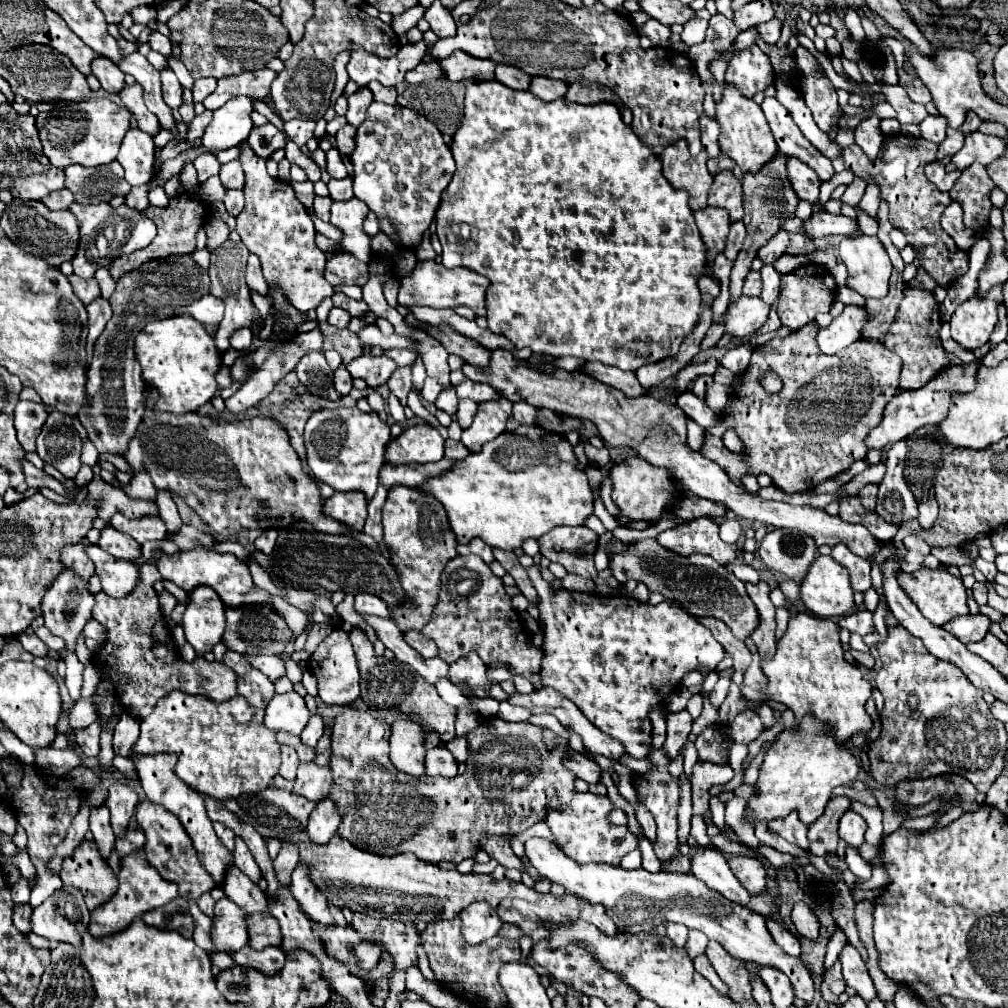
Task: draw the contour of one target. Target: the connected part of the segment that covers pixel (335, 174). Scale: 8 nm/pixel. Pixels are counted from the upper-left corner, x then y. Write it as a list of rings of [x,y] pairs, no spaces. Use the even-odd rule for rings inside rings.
[[[335,147],[327,151],[327,173],[329,173],[333,179],[343,179],[343,177],[347,177],[347,169],[345,169],[343,157],[341,157],[341,153],[339,153]]]

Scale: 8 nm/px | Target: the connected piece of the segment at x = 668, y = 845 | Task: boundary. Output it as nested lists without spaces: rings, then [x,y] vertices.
[[[651,747],[649,755],[645,757],[651,761],[651,769],[647,773],[631,773],[631,785],[635,787],[637,795],[639,795],[639,803],[651,811],[655,823],[657,823],[657,843],[655,843],[655,853],[657,857],[669,859],[675,849],[677,849],[677,807],[679,807],[679,799],[681,799],[681,781],[677,777],[673,777],[669,773],[669,757],[667,753],[661,749]]]

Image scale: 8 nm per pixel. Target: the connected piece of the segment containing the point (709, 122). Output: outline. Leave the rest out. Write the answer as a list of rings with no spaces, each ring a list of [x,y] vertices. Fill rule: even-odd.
[[[705,113],[699,117],[699,125],[701,125],[701,141],[705,151],[709,153],[709,157],[717,157],[719,155],[719,123],[711,117],[707,117]]]

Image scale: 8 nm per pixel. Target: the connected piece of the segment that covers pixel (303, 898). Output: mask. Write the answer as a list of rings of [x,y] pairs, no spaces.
[[[297,865],[291,875],[291,893],[301,909],[319,923],[347,923],[341,909],[327,901],[327,897],[313,885],[309,877],[309,865]]]

